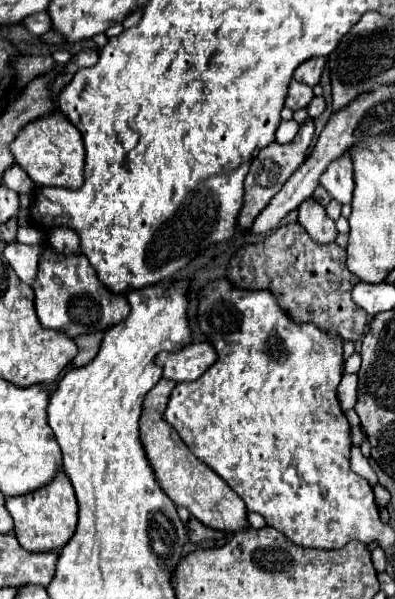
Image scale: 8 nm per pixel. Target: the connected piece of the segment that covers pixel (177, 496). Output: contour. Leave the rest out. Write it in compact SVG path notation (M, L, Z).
M162 378L146 394L144 404L142 404L142 416L140 416L140 440L154 468L160 488L168 494L168 498L176 506L188 508L188 512L194 518L198 518L202 524L206 524L208 528L230 532L230 534L248 530L250 528L248 510L246 510L246 504L240 500L240 496L222 478L218 478L214 470L210 470L204 462L200 462L188 450L188 446L180 440L180 436L170 428L170 424L164 420L164 410L174 388L176 388L174 380Z

